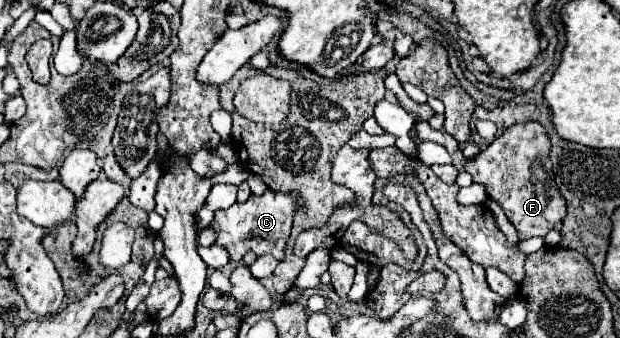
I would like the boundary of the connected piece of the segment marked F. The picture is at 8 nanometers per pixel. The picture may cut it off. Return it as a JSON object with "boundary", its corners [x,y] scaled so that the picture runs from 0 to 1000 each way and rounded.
{"boundary":[[[832,364],[813,382],[765,476],[752,488],[765,541],[781,541],[790,589],[800,589],[839,689],[839,707],[877,701],[913,642],[913,589],[903,577],[887,482],[887,405],[877,370]]]}

